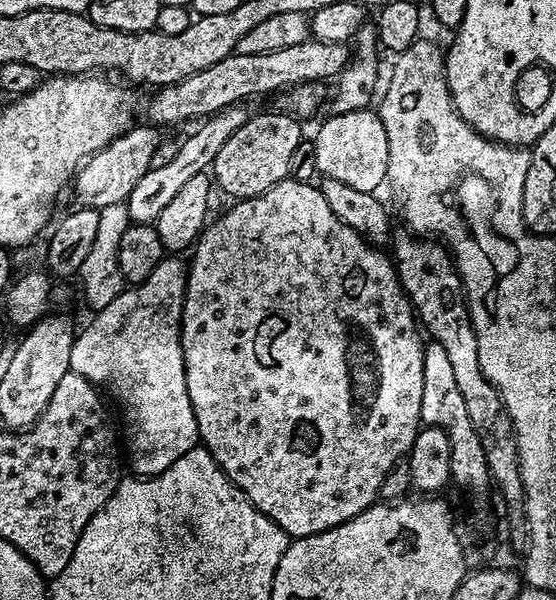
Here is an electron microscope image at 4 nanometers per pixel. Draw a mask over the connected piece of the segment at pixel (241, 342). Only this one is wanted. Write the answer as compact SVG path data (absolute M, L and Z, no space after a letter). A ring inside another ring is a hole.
M288 177L279 183L274 183L264 195L254 195L251 199L241 199L234 204L223 216L219 223L212 222L199 236L194 248L191 263L189 259L189 270L187 271L187 296L183 298L183 318L179 321L179 336L183 342L183 360L185 361L185 381L187 382L187 392L189 401L193 405L193 413L197 421L199 438L202 446L206 447L209 454L217 461L221 470L237 484L245 493L245 497L254 505L255 510L265 513L280 529L289 537L302 537L305 535L316 535L322 531L328 531L331 527L341 525L353 517L357 517L367 507L372 506L380 498L383 490L383 483L387 480L387 475L395 464L400 462L410 452L413 441L417 437L421 426L421 393L423 392L423 349L425 346L424 336L421 334L420 324L414 307L411 305L407 292L403 290L403 284L399 281L399 273L394 262L385 267L385 260L388 256L382 250L376 249L372 244L366 242L363 236L356 233L352 227L342 223L329 209L329 201L319 192L318 186L310 187L307 183L298 183L295 177ZM355 391L359 391L359 399L375 399L375 407L367 411L367 403L359 403L355 399Z

